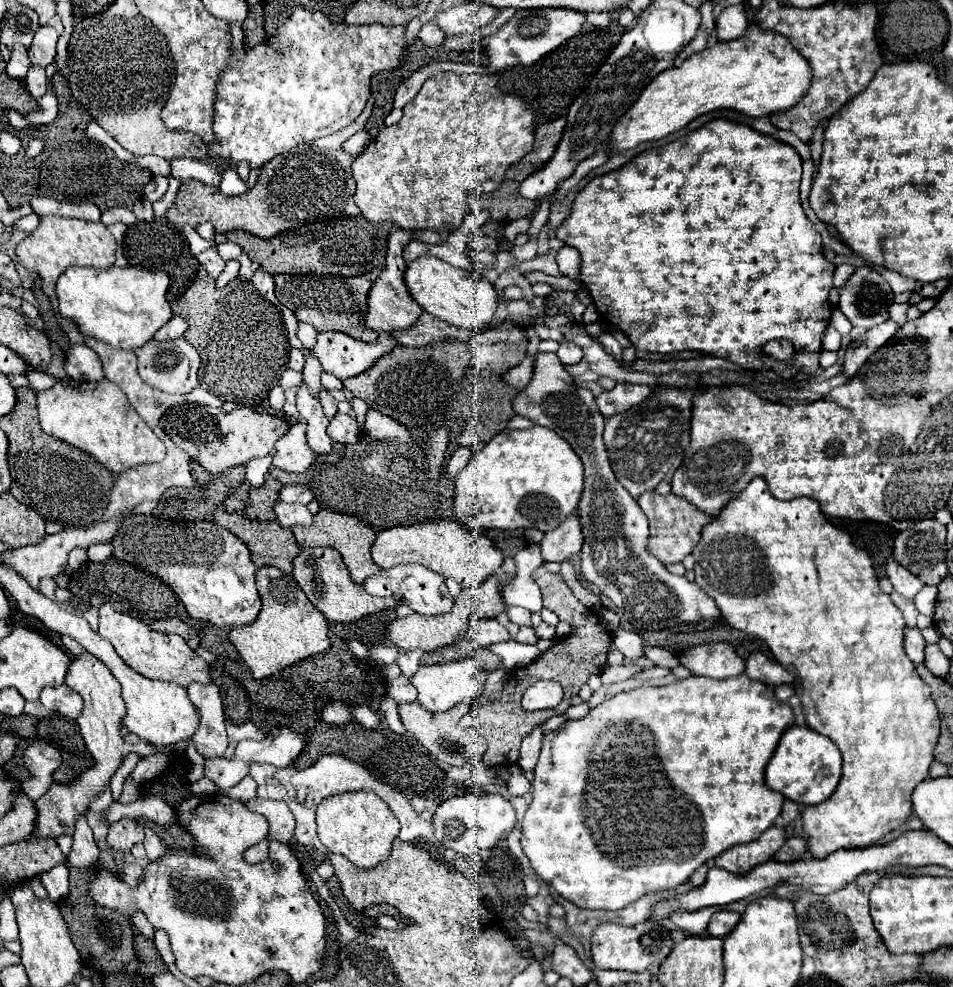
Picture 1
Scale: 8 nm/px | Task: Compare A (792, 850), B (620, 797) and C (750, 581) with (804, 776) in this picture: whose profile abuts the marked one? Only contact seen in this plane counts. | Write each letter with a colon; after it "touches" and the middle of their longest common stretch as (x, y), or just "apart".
A: apart
B: touches (767, 763)
C: touches (841, 764)

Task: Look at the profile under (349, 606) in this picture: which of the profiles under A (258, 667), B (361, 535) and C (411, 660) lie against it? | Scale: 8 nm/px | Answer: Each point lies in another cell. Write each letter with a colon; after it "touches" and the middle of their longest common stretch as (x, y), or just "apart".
A: touches (321, 612)
B: touches (346, 568)
C: apart

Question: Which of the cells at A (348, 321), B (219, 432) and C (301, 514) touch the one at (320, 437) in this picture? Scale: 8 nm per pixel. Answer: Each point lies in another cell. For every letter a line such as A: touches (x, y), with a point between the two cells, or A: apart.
A: apart
B: apart
C: apart

